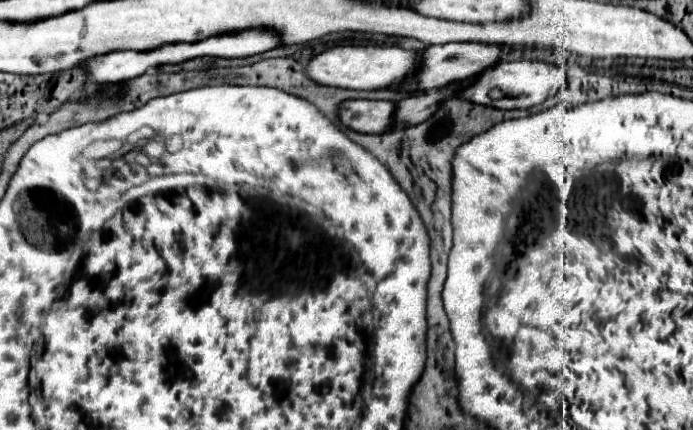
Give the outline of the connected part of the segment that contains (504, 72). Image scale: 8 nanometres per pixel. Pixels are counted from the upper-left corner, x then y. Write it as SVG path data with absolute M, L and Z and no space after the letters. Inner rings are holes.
M517 60L517 62L499 62L493 68L485 70L481 76L477 76L477 80L471 86L457 92L457 96L467 98L475 104L517 110L521 106L533 108L533 106L545 102L549 96L555 96L559 90L563 90L565 84L567 84L567 76L559 66L547 64L547 62L537 62L537 60ZM495 88L503 92L503 96L505 96L503 100L495 102L495 100L489 98L489 92L495 90Z

